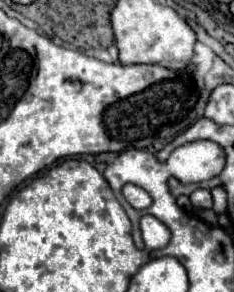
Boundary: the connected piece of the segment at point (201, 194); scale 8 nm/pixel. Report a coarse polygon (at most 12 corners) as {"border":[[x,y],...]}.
{"border":[[209,189],[189,195],[197,211],[213,209]]}

